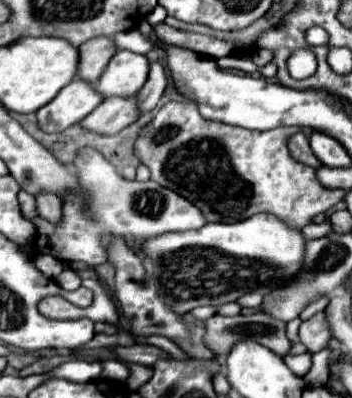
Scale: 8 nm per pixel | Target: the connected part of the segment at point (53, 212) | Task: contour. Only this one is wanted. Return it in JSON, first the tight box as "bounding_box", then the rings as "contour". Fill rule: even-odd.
{"bounding_box":[36,194,62,224],"contour":[[[38,194],[36,196],[36,206],[38,206],[38,212],[44,220],[52,222],[52,224],[58,224],[60,218],[62,218],[62,202],[54,196],[54,194]]]}

